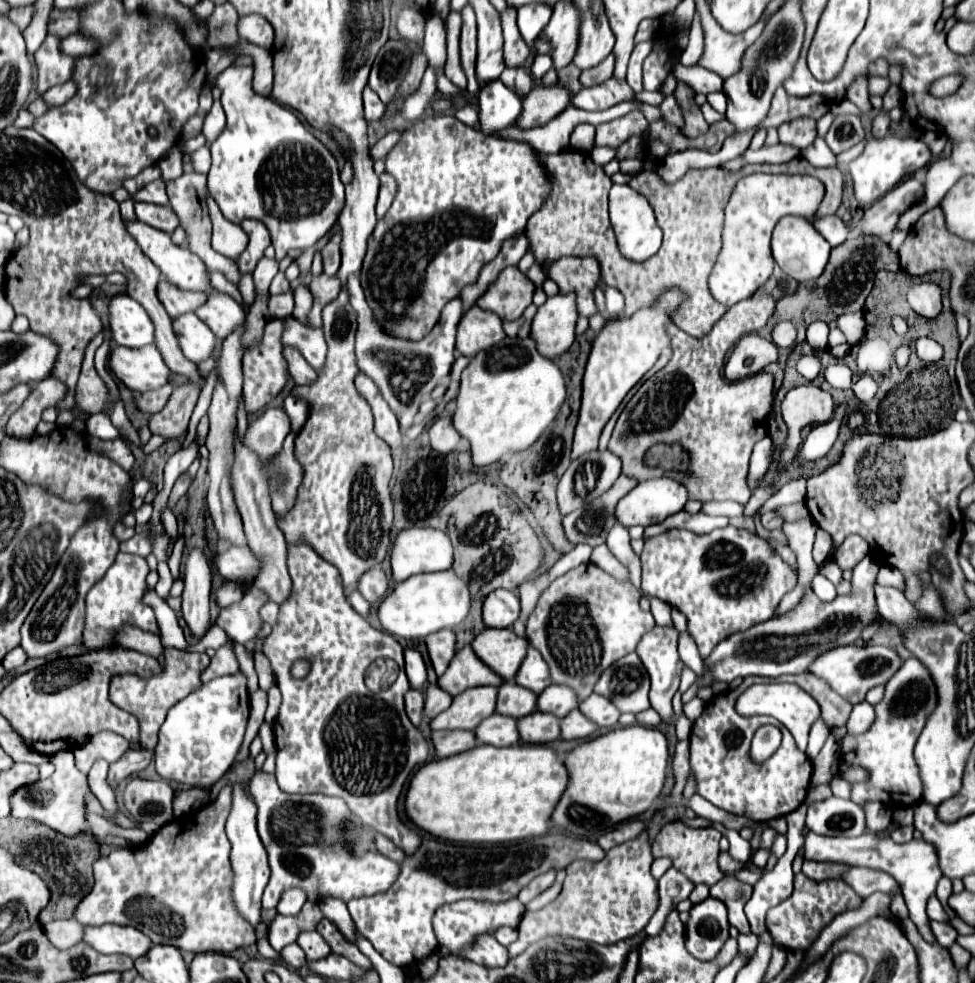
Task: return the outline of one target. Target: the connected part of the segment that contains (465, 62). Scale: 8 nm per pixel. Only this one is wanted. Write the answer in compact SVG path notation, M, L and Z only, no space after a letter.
M468 4L462 10L462 38L460 38L460 54L462 54L462 68L466 72L468 78L468 92L476 92L478 80L476 80L476 14L472 10L472 6Z

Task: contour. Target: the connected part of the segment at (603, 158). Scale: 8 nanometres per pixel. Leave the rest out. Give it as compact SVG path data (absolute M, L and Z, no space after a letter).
M594 148L590 152L590 158L592 158L592 162L598 162L600 166L604 166L612 158L616 158L616 150L610 150L610 148Z

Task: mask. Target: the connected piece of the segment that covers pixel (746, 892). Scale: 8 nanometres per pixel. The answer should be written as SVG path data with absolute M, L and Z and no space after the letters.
M724 876L710 888L710 896L720 898L728 906L728 920L734 928L738 928L740 934L750 934L750 926L744 914L744 904L750 900L750 894L752 886L738 882L732 876Z

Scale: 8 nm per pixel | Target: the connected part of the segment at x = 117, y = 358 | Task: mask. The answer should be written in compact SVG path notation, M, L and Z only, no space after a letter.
M154 344L144 348L114 346L108 358L108 368L130 390L138 392L156 390L170 380L170 370Z

